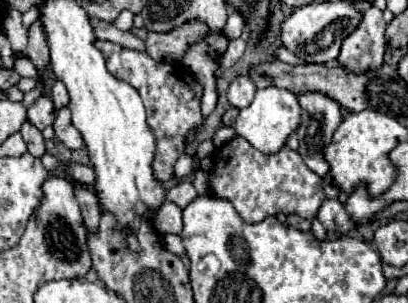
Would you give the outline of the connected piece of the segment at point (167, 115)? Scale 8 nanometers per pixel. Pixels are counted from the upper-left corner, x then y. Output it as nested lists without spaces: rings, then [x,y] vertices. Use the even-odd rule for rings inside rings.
[[[97,40],[99,50],[105,56],[107,70],[125,82],[129,82],[143,98],[145,110],[147,110],[147,124],[153,130],[155,136],[155,158],[153,158],[153,176],[159,182],[171,180],[173,178],[173,166],[177,158],[185,152],[185,134],[201,124],[201,96],[203,96],[203,86],[197,82],[183,66],[165,64],[165,62],[155,62],[149,54],[129,50],[123,46],[117,46],[113,42],[103,42]],[[167,76],[167,78],[165,78]]]

